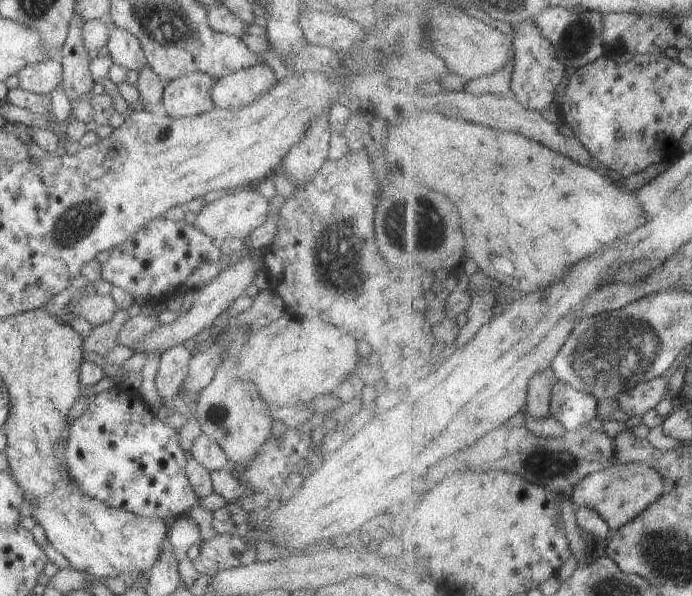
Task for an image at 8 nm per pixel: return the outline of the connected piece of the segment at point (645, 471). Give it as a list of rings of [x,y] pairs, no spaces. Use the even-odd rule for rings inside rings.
[[[617,462],[614,466],[598,471],[583,480],[582,484],[574,489],[572,500],[575,507],[580,504],[600,512],[615,534],[638,518],[647,508],[665,498],[664,487],[664,477],[647,463]]]

